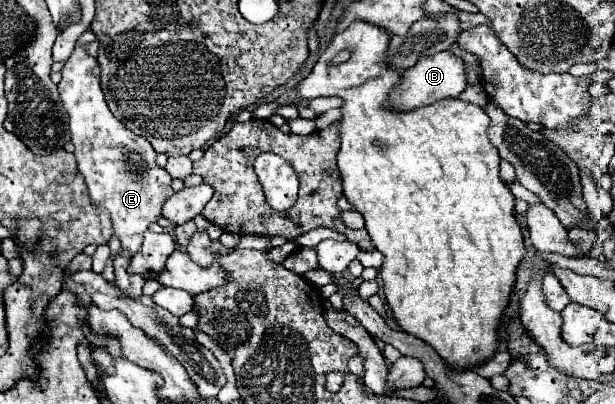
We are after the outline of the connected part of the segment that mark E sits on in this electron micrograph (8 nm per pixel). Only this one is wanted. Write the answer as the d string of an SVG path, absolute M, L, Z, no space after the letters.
M85 46L75 48L61 74L63 80L59 82L59 96L69 112L69 130L71 142L75 144L73 154L77 158L79 172L85 178L93 204L109 210L115 236L121 240L121 246L129 250L129 256L133 256L141 248L143 232L157 220L157 216L161 216L165 198L173 194L171 176L165 168L155 164L157 154L151 144L127 130L107 108L99 84L99 64L87 54Z

